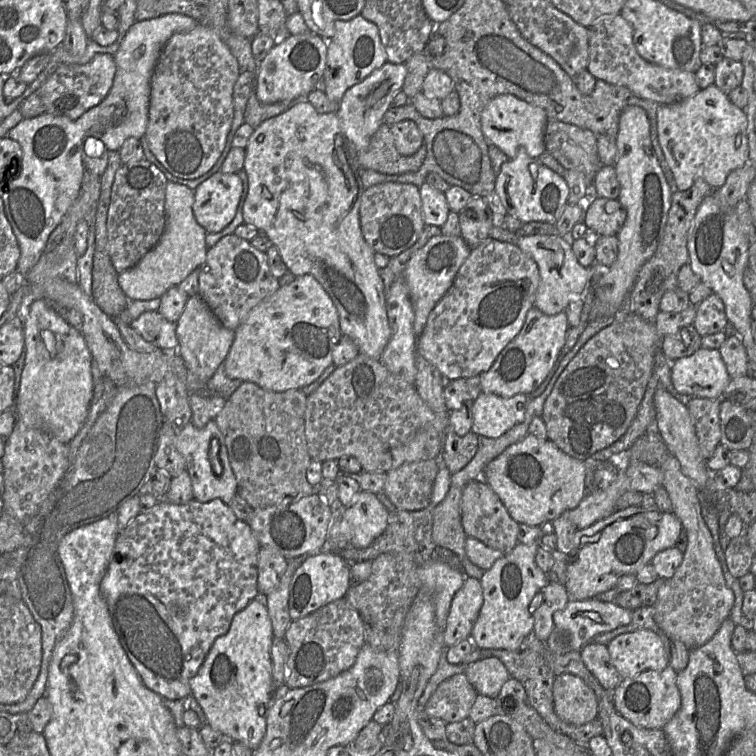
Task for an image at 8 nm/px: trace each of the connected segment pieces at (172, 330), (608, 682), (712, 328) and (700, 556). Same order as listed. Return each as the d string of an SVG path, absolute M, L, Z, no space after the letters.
M147 311L133 320L130 326L147 342L164 351L175 351L178 348L176 323L168 321L158 311Z
M588 643L579 652L584 665L599 684L606 691L613 692L622 678L611 661L607 646Z
M711 294L696 307L693 326L701 337L725 331L729 326L725 307L716 294Z
M668 450L659 468L663 473L663 487L670 497L673 513L686 531L688 544L682 563L658 590L657 600L652 606L654 619L670 640L683 642L690 651L701 647L715 635L724 620L730 616L735 598L725 582L712 535L702 518L699 491L683 474L678 460Z

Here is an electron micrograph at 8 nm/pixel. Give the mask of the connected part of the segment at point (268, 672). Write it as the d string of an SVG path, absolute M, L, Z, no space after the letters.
M259 595L234 615L228 632L214 641L190 683L191 696L203 709L206 723L231 742L240 742L252 751L260 745L266 733L266 718L274 697L273 639L266 596Z

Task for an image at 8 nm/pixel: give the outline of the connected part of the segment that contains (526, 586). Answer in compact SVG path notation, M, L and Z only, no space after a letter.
M539 541L516 544L511 552L484 572L480 580L483 605L468 637L475 648L516 650L533 631L533 604L541 598L541 590L550 583L547 574L535 563L539 544Z

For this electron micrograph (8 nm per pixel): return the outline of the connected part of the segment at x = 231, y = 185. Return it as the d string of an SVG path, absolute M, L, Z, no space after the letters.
M218 171L194 190L193 214L207 233L218 233L233 220L242 194L238 175Z

